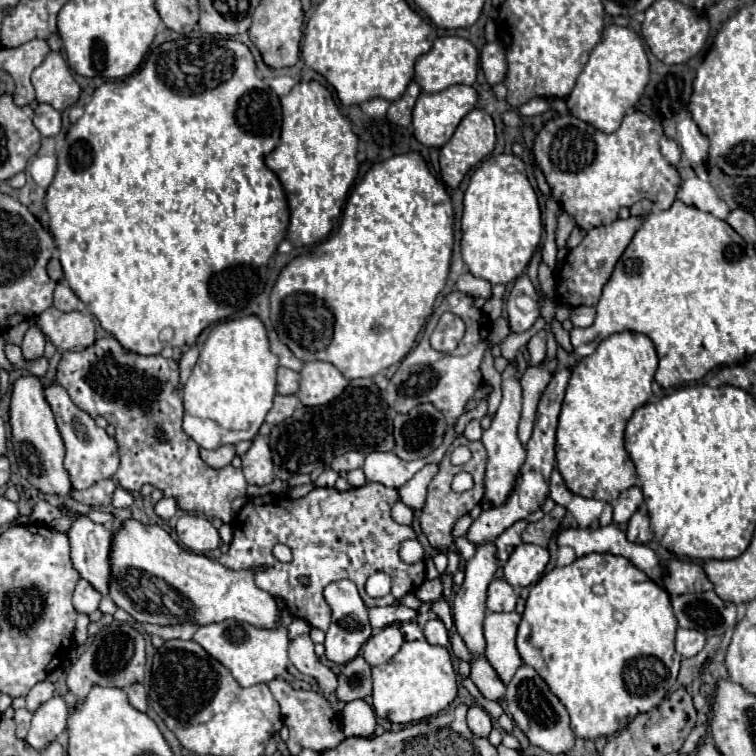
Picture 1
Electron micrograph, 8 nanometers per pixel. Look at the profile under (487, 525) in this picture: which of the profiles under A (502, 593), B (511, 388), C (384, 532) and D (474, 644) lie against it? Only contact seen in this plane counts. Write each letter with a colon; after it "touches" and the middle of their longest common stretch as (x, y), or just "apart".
A: apart
B: touches (504, 501)
C: apart
D: touches (484, 543)

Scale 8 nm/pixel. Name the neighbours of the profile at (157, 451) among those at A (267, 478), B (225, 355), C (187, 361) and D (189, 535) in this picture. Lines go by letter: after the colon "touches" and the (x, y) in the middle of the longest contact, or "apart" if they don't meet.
A: touches (244, 476)
B: touches (191, 438)
C: touches (178, 375)
D: touches (196, 514)

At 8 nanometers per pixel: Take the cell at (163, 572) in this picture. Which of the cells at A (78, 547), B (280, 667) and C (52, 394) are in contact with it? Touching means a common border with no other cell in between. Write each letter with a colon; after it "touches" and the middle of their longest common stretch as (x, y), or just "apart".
A: touches (109, 563)
B: touches (239, 621)
C: apart

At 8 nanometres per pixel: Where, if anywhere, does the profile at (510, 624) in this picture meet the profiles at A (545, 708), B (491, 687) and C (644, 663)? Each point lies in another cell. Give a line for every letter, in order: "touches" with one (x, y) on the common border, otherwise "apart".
A: touches (514, 673)
B: touches (494, 670)
C: touches (516, 639)

